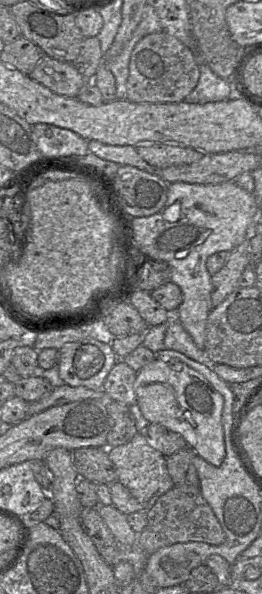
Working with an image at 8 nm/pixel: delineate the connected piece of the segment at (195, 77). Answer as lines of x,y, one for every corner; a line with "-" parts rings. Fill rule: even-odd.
152,33
143,37
130,57
127,100
135,103
177,103
196,87
200,77
196,53
174,36

